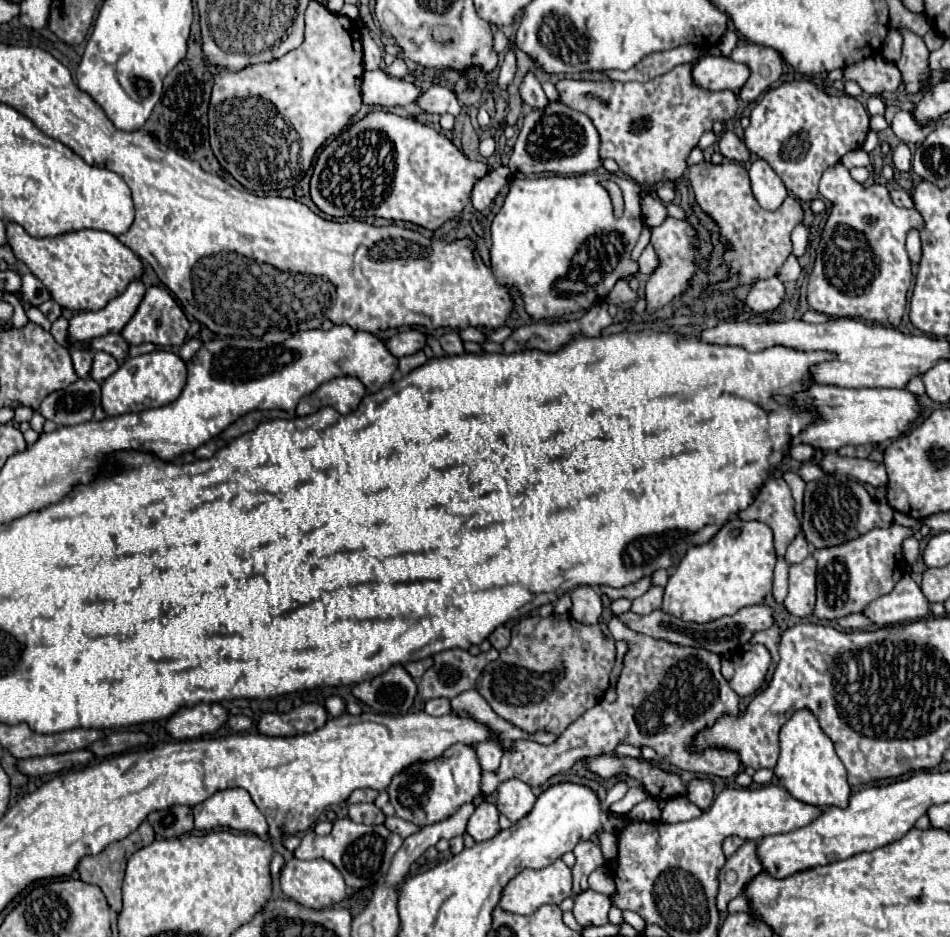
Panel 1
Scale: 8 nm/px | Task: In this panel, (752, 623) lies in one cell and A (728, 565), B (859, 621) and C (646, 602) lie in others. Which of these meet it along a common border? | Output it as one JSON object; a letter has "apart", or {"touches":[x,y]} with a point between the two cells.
{"A":{"touches":[712,619]},"B":"apart","C":{"touches":[644,614]}}

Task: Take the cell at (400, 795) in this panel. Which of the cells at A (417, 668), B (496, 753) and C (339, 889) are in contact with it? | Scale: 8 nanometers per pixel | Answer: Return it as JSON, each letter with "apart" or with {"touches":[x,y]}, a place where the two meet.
{"A":"apart","B":{"touches":[478,758]},"C":"apart"}

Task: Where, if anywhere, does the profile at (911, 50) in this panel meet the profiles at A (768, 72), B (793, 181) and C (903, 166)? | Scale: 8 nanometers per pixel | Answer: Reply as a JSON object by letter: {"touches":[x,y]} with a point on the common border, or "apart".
{"A":"apart","B":"apart","C":"apart"}

